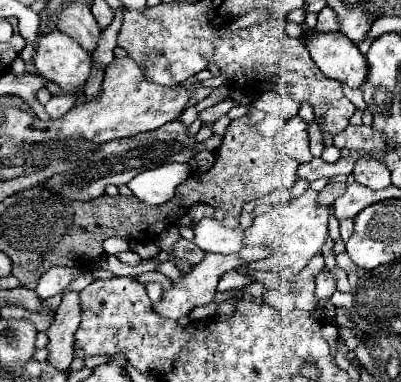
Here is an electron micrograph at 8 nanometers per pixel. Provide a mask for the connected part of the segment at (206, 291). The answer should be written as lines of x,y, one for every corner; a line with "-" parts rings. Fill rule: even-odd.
243,247
239,253
231,253
231,255
215,255
215,253
207,253
203,257
203,261
199,265
193,265
185,275
181,275
181,281
179,283
173,283
171,289
163,291
161,299
157,303
153,303
153,311
159,313
161,317
167,317
167,319
181,319
185,315
191,313
193,307
199,307
201,303
207,305
213,301
215,297
215,291
217,291
217,281
223,273
231,271
231,269
237,269
241,267
243,263
251,263
251,261
257,261
261,257
267,257
265,249
263,247

